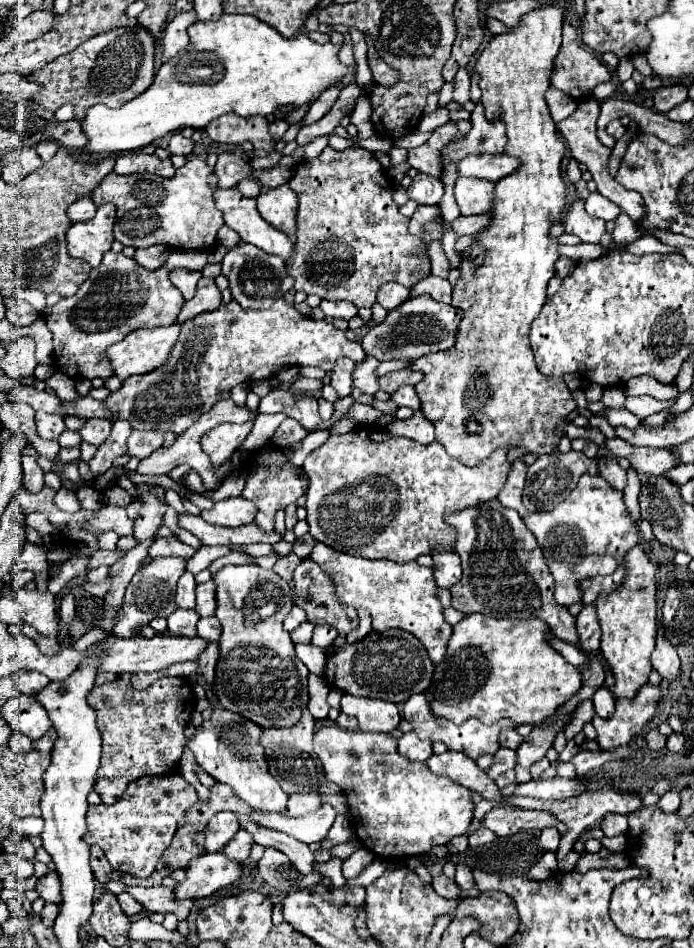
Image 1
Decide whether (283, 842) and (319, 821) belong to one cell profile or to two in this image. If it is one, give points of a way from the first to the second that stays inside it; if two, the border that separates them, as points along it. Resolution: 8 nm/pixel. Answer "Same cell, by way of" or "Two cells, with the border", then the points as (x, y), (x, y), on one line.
Two cells, with the border (247, 815), (258, 826), (265, 826), (270, 830), (283, 832), (309, 845)

